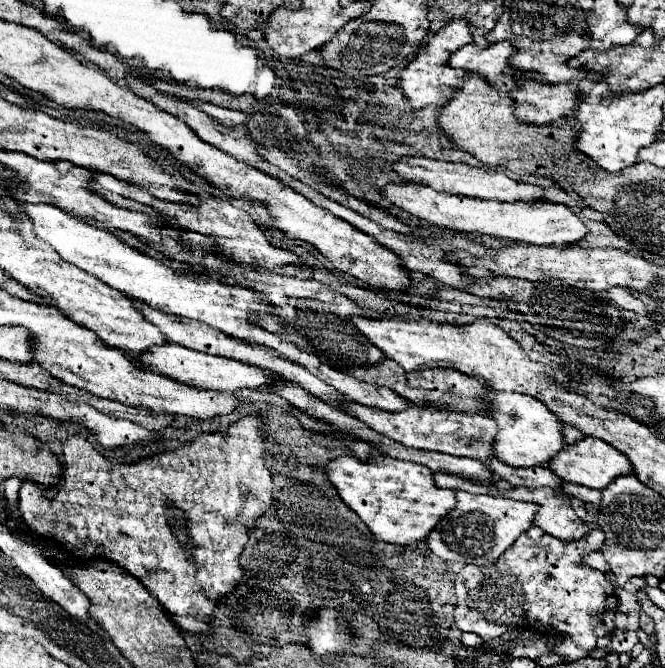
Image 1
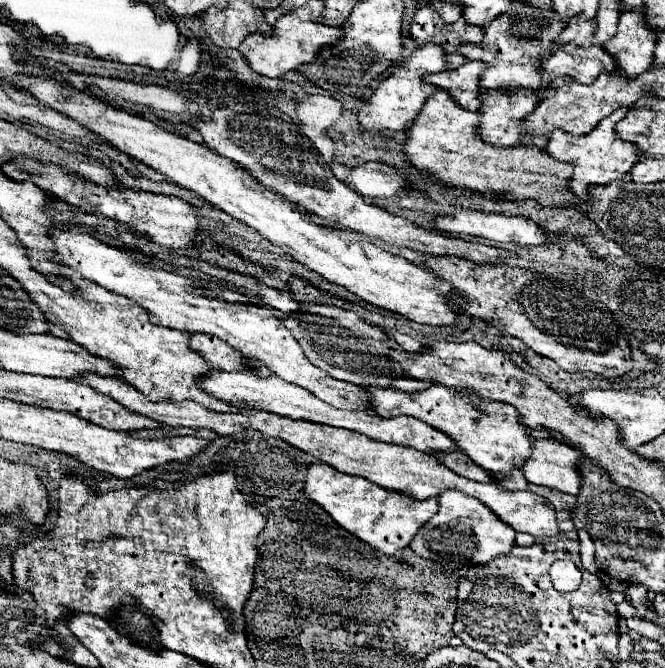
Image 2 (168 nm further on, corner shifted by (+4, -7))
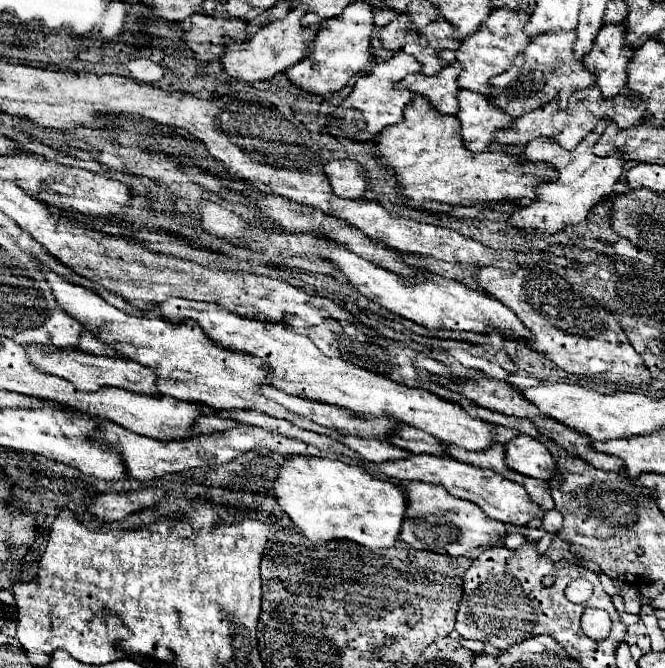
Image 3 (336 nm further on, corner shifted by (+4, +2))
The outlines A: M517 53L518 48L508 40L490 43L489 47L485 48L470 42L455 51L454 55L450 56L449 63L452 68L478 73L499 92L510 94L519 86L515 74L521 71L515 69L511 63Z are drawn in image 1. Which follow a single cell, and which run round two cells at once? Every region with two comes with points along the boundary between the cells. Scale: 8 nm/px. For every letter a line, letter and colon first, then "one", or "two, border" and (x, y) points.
A: one

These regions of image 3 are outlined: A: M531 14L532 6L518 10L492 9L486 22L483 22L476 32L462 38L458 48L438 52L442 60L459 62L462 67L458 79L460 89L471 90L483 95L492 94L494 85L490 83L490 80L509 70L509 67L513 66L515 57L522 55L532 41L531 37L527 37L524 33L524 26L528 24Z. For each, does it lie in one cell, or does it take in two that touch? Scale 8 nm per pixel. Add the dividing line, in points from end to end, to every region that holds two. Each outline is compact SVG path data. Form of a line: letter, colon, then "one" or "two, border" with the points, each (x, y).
A: one

